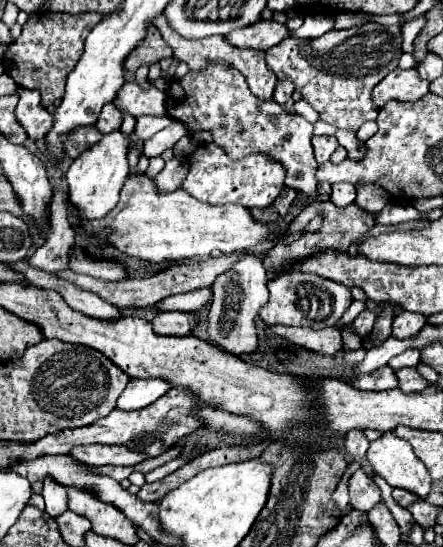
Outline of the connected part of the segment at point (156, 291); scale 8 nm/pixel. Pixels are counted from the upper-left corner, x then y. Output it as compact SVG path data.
M263 244L261 250L251 250L251 252L237 252L237 254L223 254L219 258L205 258L203 262L189 262L189 264L175 264L171 268L167 268L165 272L159 272L157 276L151 276L151 278L133 278L133 280L117 280L117 282L109 282L109 280L93 280L93 276L81 276L77 272L59 272L57 276L67 280L67 282L73 282L77 284L79 288L83 290L89 290L89 292L95 292L99 294L105 302L109 304L115 304L117 308L131 308L131 306L149 306L149 304L155 304L167 296L173 296L173 294L179 294L179 292L189 292L189 290L197 290L197 288L209 288L213 284L213 280L227 272L237 260L241 260L241 256L255 256L257 260L263 260L267 256L267 252L271 250L271 244Z

